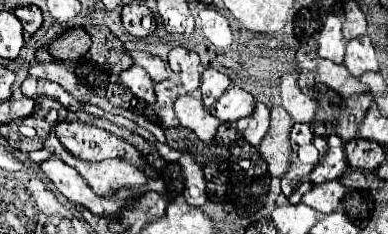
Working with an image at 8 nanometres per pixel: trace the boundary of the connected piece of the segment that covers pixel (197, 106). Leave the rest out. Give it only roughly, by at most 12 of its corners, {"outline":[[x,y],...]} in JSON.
{"outline":[[179,95],[175,113],[183,127],[213,139],[219,127],[199,95]]}

